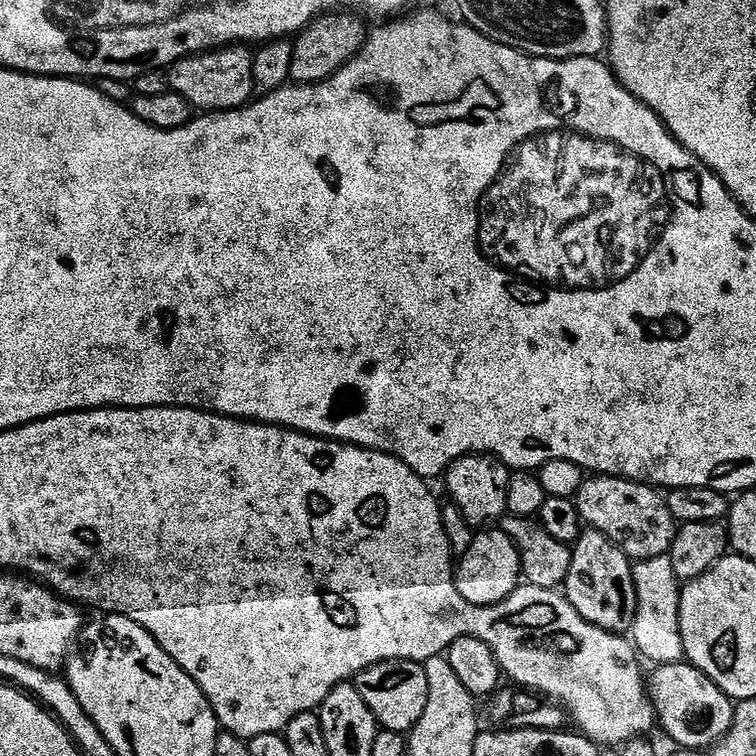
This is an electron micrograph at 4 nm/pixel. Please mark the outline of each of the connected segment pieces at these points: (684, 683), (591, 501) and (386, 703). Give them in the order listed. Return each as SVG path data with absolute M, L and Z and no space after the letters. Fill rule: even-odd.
M687 662L662 664L651 670L646 685L656 723L678 747L708 750L728 733L736 713L734 702L702 670Z
M593 475L585 479L574 498L581 521L596 529L628 556L632 562L668 555L676 537L677 523L672 519L668 501L653 485L639 484L623 476Z
M381 660L359 672L354 683L358 694L362 694L362 702L370 706L377 725L385 732L411 733L418 718L422 718L422 710L426 710L426 670L423 664L413 660Z

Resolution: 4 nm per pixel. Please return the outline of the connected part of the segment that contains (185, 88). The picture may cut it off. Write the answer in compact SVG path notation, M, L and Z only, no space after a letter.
M229 46L186 56L167 69L169 89L204 114L243 108L254 96L252 57L253 53L244 46Z

